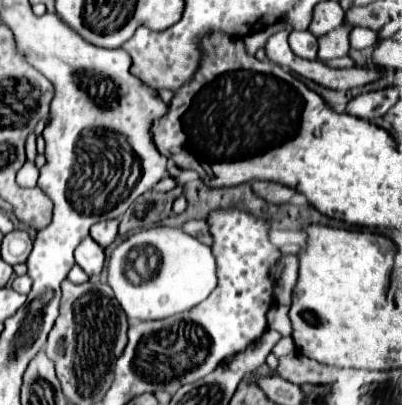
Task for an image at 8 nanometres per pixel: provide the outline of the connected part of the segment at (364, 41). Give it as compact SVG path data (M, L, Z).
M354 27L350 33L350 47L352 49L366 49L378 43L378 33L366 27Z

